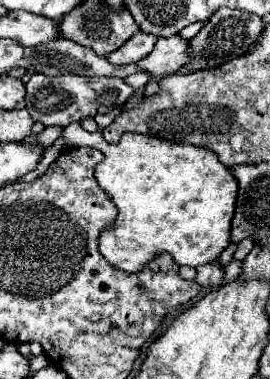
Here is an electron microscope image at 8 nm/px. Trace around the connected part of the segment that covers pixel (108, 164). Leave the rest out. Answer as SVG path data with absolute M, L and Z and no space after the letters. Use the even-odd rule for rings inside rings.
M80 124L62 128L62 137L68 147L92 146L104 154L104 160L96 166L96 180L98 186L116 204L118 218L110 228L102 230L102 234L98 236L98 248L114 268L120 268L128 274L138 274L162 252L170 254L178 266L196 268L216 260L222 254L222 250L230 242L230 220L234 216L238 182L234 182L230 168L222 166L214 152L134 132L126 132L118 144L108 144L104 142L100 130L90 134Z

